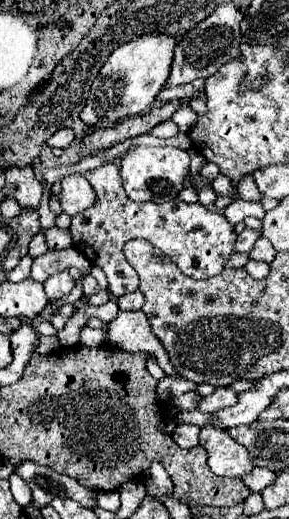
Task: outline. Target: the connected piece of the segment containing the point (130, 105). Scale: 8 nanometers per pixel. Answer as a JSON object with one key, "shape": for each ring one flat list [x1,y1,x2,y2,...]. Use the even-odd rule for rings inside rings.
{"shape":[[148,34,118,46,92,82,90,98,84,110,80,112,80,120,86,126,100,126,108,118,110,122,116,122,124,120,126,116,146,112,168,78,168,70,174,56,174,44,176,40,172,36]]}

